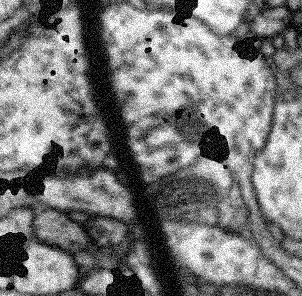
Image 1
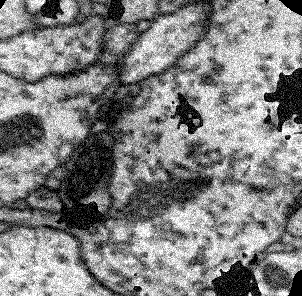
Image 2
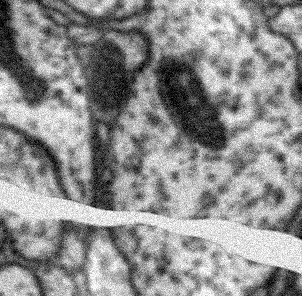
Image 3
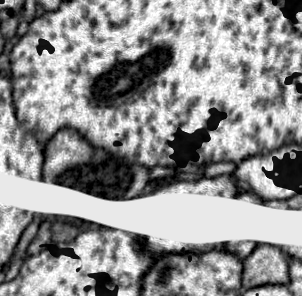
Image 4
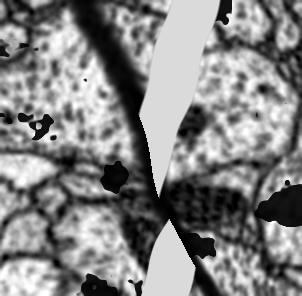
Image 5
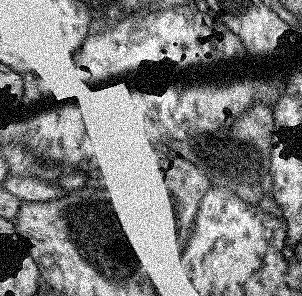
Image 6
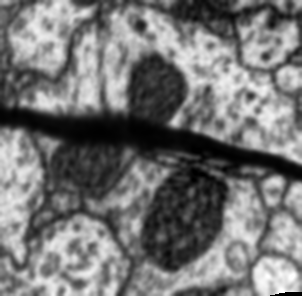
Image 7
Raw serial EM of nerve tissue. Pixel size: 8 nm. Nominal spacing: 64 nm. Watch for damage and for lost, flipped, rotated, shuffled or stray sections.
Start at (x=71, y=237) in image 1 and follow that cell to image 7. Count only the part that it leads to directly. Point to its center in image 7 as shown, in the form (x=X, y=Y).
(x=284, y=236)

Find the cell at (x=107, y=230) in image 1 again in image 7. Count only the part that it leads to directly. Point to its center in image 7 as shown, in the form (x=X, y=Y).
(x=271, y=188)

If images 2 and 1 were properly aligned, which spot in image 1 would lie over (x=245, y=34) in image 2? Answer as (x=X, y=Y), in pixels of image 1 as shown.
(x=28, y=123)

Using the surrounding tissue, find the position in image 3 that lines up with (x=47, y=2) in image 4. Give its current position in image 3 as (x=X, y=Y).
(x=274, y=19)

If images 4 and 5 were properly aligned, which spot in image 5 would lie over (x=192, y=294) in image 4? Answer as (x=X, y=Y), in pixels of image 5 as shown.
(x=127, y=256)

